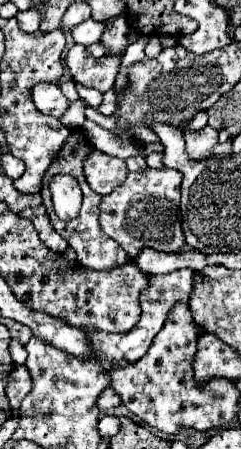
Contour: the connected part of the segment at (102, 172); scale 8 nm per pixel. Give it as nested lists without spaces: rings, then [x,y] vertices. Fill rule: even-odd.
[[[96,148],[90,150],[90,154],[84,162],[86,182],[100,196],[110,194],[114,188],[118,188],[122,184],[122,180],[126,178],[126,174],[128,174],[128,168],[126,168],[124,160],[108,156]]]

